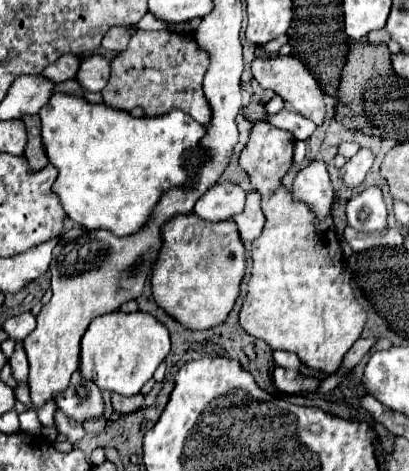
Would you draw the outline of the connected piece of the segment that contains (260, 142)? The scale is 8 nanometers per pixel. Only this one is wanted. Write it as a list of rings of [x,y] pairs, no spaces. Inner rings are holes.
[[[258,121],[252,127],[250,141],[240,153],[240,167],[248,173],[252,187],[262,195],[262,211],[266,215],[266,225],[262,235],[252,243],[252,275],[248,283],[248,295],[240,309],[240,325],[256,339],[266,341],[272,349],[292,351],[300,357],[306,367],[320,369],[326,373],[336,373],[346,351],[354,345],[364,329],[364,309],[356,305],[352,297],[350,277],[344,277],[342,251],[336,247],[336,237],[332,233],[332,219],[324,221],[322,227],[314,225],[314,217],[306,205],[294,203],[290,193],[282,185],[282,177],[292,165],[294,135],[290,131]]]

